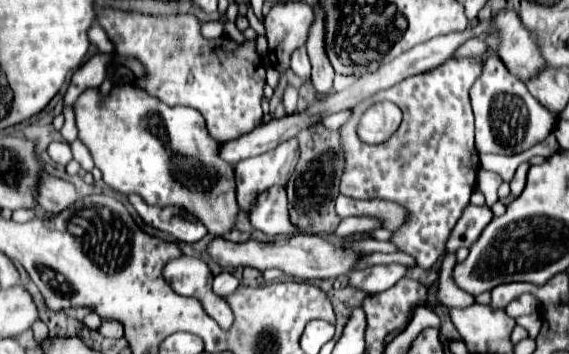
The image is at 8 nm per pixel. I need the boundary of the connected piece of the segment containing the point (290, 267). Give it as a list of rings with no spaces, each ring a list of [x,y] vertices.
[[[291,236],[275,242],[257,242],[257,240],[247,240],[247,242],[229,242],[225,238],[213,238],[205,250],[215,264],[221,268],[239,268],[239,266],[251,266],[257,270],[267,270],[267,268],[279,268],[287,276],[295,276],[301,280],[315,280],[315,278],[339,278],[345,276],[355,260],[359,258],[357,254],[351,254],[349,250],[341,250],[333,246],[331,242],[319,238],[319,236]]]

